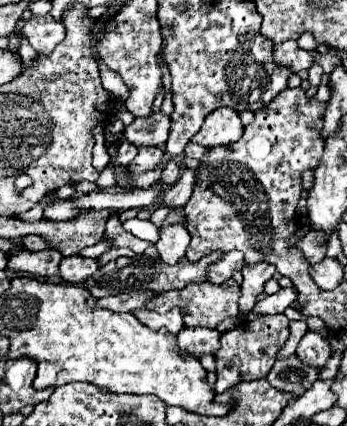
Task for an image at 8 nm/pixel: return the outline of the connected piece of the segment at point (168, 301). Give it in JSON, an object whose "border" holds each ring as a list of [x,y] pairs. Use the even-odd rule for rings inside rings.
{"border":[[[232,278],[226,280],[226,282],[220,284],[220,286],[204,281],[200,283],[191,283],[183,289],[174,289],[174,292],[168,294],[168,296],[166,296],[166,292],[164,292],[164,294],[160,294],[158,298],[154,298],[146,308],[158,313],[166,313],[172,308],[178,307],[182,310],[185,326],[206,326],[206,328],[216,328],[224,318],[228,318],[228,316],[238,316],[238,296],[240,296],[240,286],[238,286]],[[178,290],[181,291],[181,298],[176,296]]]}

